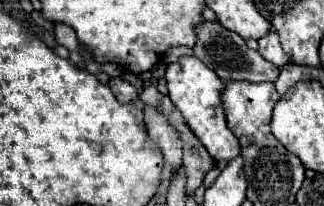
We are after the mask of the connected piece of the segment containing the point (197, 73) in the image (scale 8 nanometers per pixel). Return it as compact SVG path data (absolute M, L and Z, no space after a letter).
M185 56L167 68L165 80L167 80L171 102L175 104L177 110L181 110L189 128L203 142L207 152L215 160L225 160L225 162L239 156L241 144L233 136L233 132L227 128L227 120L225 120L225 110L221 100L221 92L225 86L219 80L219 76L213 70L209 70L205 64L201 64L201 60L197 60L195 56Z

